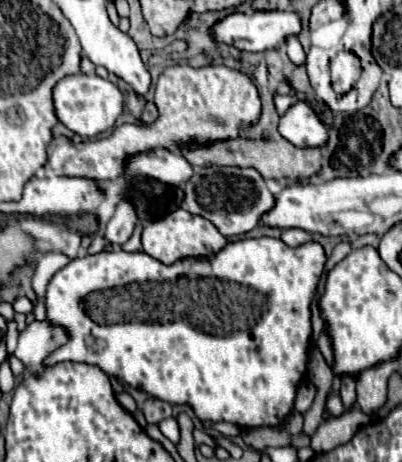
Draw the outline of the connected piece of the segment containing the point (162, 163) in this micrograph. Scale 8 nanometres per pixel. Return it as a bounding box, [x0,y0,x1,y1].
[125,148,193,186]

